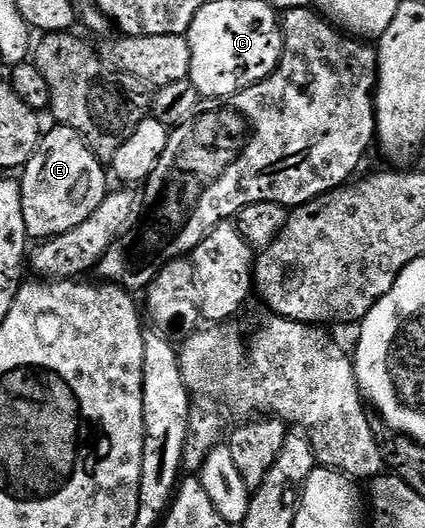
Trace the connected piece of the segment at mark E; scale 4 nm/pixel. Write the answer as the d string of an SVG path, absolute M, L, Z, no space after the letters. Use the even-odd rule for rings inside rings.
M52 126L49 132L47 129L19 177L22 218L26 218L29 237L36 242L53 240L74 230L74 226L82 226L82 222L86 222L108 197L108 180L110 176L105 165L77 132L63 126Z

